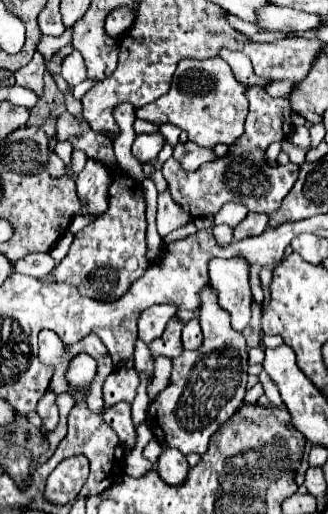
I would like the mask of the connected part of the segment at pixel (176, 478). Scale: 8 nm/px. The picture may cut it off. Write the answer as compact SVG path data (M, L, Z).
M166 447L158 459L158 467L156 471L160 473L160 477L168 483L168 485L182 485L182 481L186 481L188 477L188 461L186 457L178 451L178 449L170 449Z

